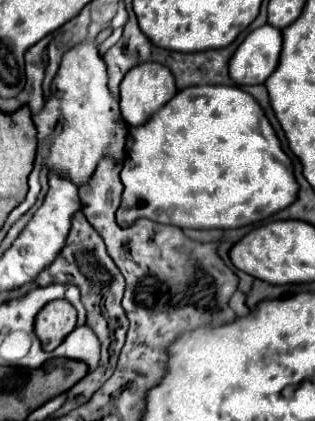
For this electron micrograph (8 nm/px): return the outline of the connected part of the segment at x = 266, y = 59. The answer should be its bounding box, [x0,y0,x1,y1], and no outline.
[229,24,281,86]

